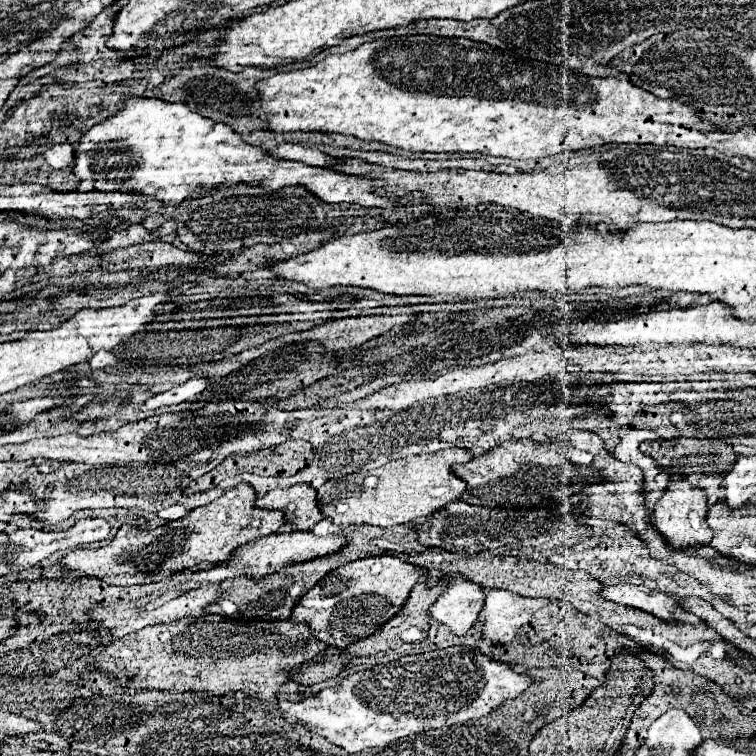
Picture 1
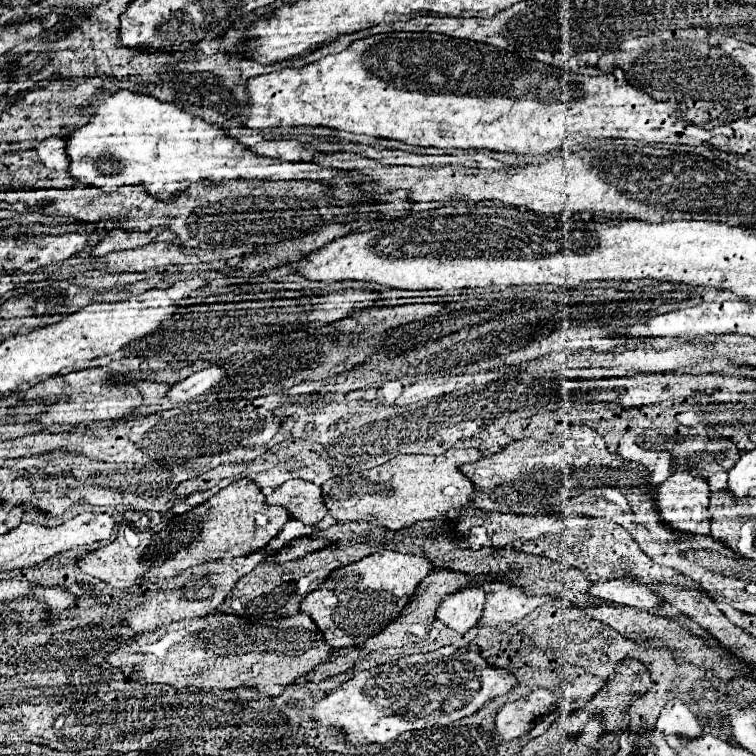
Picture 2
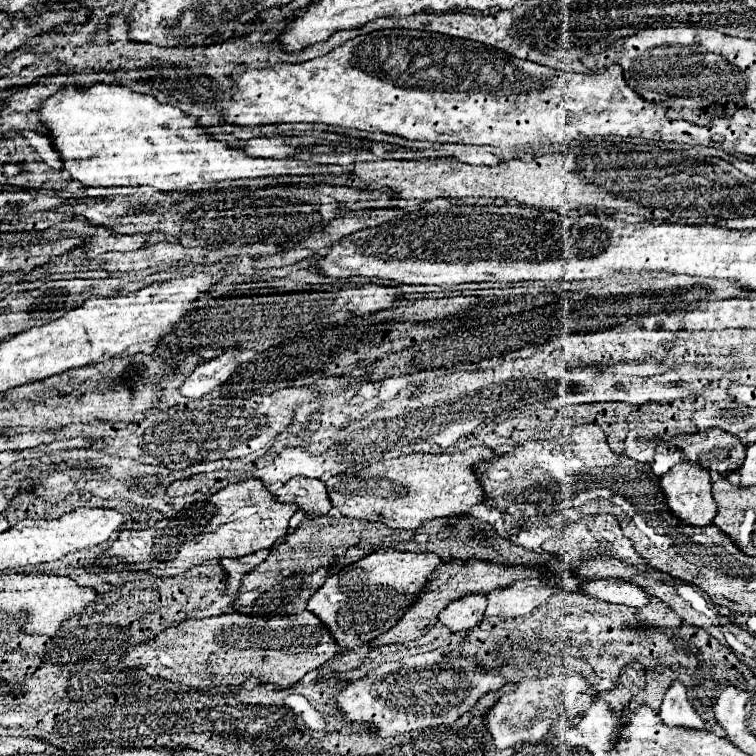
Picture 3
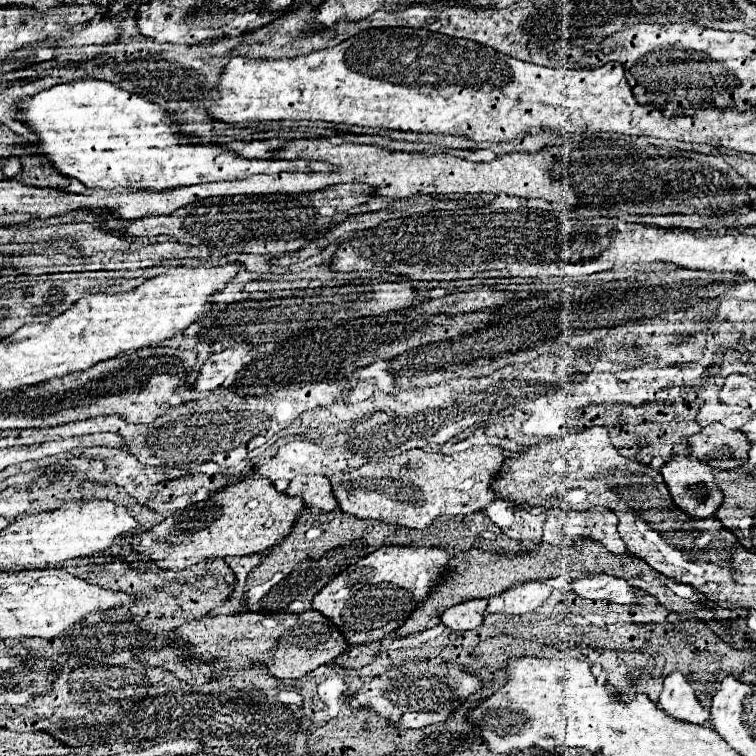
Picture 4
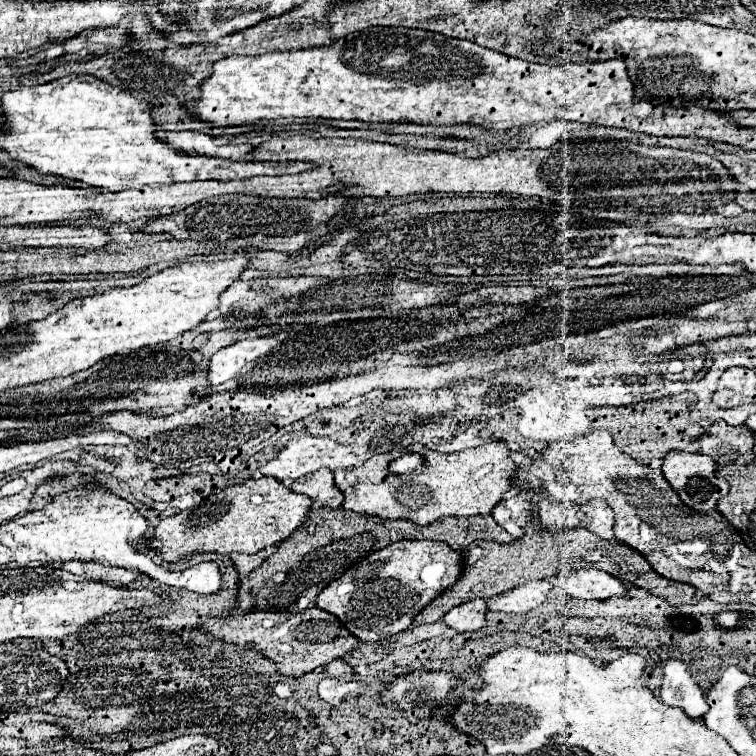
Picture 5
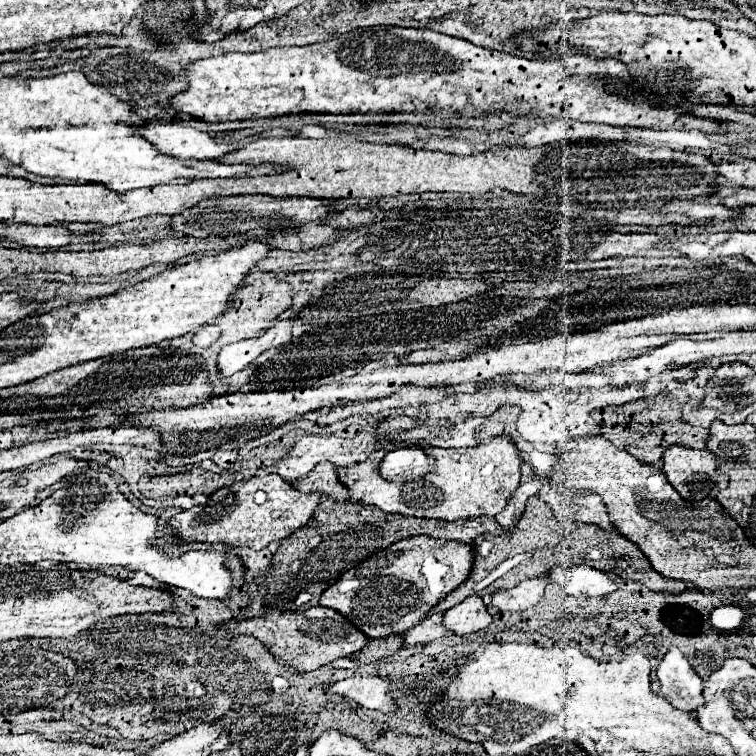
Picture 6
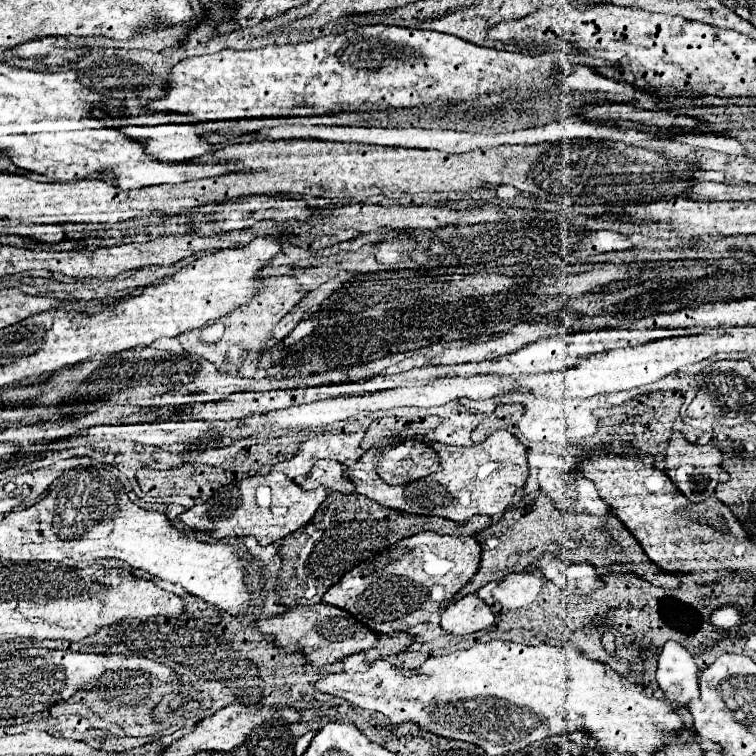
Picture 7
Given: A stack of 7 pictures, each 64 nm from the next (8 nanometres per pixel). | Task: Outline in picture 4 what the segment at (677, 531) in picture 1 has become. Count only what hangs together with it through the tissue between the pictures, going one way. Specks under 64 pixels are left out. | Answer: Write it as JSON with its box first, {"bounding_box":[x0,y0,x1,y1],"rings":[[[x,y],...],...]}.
{"bounding_box":[660,456,722,520],"rings":[[[674,456],[662,470],[660,470],[662,478],[664,478],[664,484],[668,486],[670,490],[670,496],[674,500],[674,504],[686,512],[688,516],[696,518],[696,520],[704,520],[704,518],[710,518],[714,516],[716,508],[720,506],[722,502],[722,492],[716,488],[714,484],[714,478],[712,478],[712,468],[694,458],[694,456]]]}

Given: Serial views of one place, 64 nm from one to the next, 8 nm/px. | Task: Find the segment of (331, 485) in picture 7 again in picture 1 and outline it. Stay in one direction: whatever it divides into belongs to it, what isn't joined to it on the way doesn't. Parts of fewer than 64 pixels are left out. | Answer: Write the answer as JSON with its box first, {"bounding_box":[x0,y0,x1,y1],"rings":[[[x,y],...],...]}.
{"bounding_box":[256,484,324,530],"rings":[[[296,484],[286,490],[272,490],[258,498],[256,506],[284,512],[286,524],[292,524],[296,530],[312,530],[312,526],[324,518],[316,504],[316,490],[308,484]]]}

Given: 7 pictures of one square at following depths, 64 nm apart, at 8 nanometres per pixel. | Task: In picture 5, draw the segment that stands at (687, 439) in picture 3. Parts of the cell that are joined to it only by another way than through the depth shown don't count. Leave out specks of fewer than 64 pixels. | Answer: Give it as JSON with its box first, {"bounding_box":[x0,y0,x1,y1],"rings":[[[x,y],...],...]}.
{"bounding_box":[700,420,754,466],"rings":[[[724,420],[714,422],[708,432],[700,438],[700,454],[708,454],[716,464],[736,464],[744,466],[754,460],[752,446],[754,434],[746,426],[728,426]]]}

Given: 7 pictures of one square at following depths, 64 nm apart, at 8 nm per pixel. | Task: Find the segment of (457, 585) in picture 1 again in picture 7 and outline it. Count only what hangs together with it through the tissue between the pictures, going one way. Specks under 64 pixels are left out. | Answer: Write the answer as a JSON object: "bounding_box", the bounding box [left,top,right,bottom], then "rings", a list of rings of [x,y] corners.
{"bounding_box":[440,594,494,634],"rings":[[[468,594],[462,600],[446,606],[440,626],[450,634],[472,634],[494,624],[494,614],[488,604],[476,594]]]}

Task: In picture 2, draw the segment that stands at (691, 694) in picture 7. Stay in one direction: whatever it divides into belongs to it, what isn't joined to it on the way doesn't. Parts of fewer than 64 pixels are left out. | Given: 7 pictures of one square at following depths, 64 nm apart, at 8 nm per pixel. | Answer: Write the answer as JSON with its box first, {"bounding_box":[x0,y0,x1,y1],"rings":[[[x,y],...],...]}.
{"bounding_box":[654,700,702,738],"rings":[[[670,700],[664,710],[660,712],[654,732],[658,734],[676,734],[682,738],[694,738],[702,734],[702,726],[694,718],[694,714],[688,710],[688,706],[682,700]]]}

